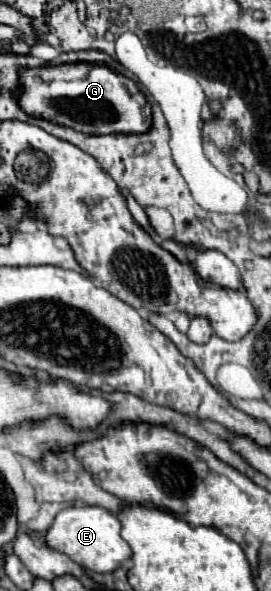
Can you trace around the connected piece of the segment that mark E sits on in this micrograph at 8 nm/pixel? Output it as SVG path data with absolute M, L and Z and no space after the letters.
M70 506L62 510L48 534L46 534L46 544L66 556L70 556L76 564L80 564L86 570L92 572L114 572L116 568L122 566L122 562L132 558L130 546L122 540L120 536L120 520L114 512L100 508L100 506Z

